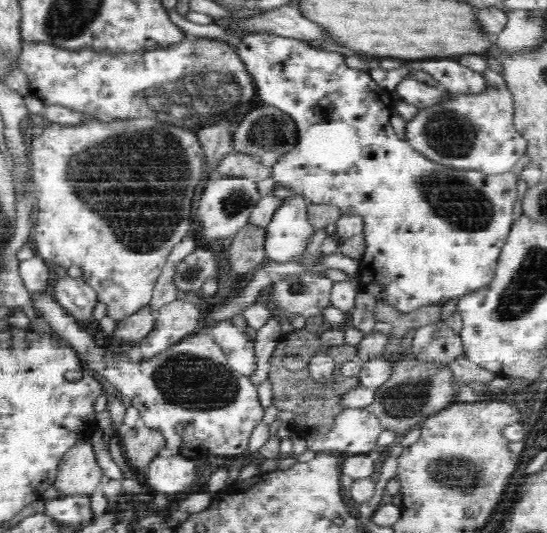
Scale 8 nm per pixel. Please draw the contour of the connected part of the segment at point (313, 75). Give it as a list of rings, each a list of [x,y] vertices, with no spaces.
[[[271,32],[248,33],[239,39],[234,48],[247,73],[251,76],[256,95],[265,104],[273,105],[280,111],[285,111],[288,115],[291,115],[298,125],[299,143],[295,145],[294,152],[283,155],[276,161],[273,169],[273,180],[277,185],[295,189],[299,195],[306,198],[307,203],[325,202],[339,205],[343,208],[343,213],[355,212],[365,218],[363,233],[367,248],[359,265],[358,285],[373,294],[375,299],[387,301],[393,307],[407,312],[423,305],[444,303],[449,298],[458,298],[460,295],[465,295],[471,290],[479,290],[491,283],[491,280],[495,277],[499,258],[505,245],[505,238],[513,221],[513,205],[517,196],[517,176],[513,172],[487,176],[481,170],[452,170],[444,166],[437,166],[437,163],[423,158],[423,155],[416,153],[405,140],[399,139],[390,125],[391,114],[397,105],[395,97],[393,97],[393,90],[379,85],[369,71],[365,72],[349,67],[347,61],[345,61],[346,57],[338,52],[312,48],[303,40],[283,37]]]

